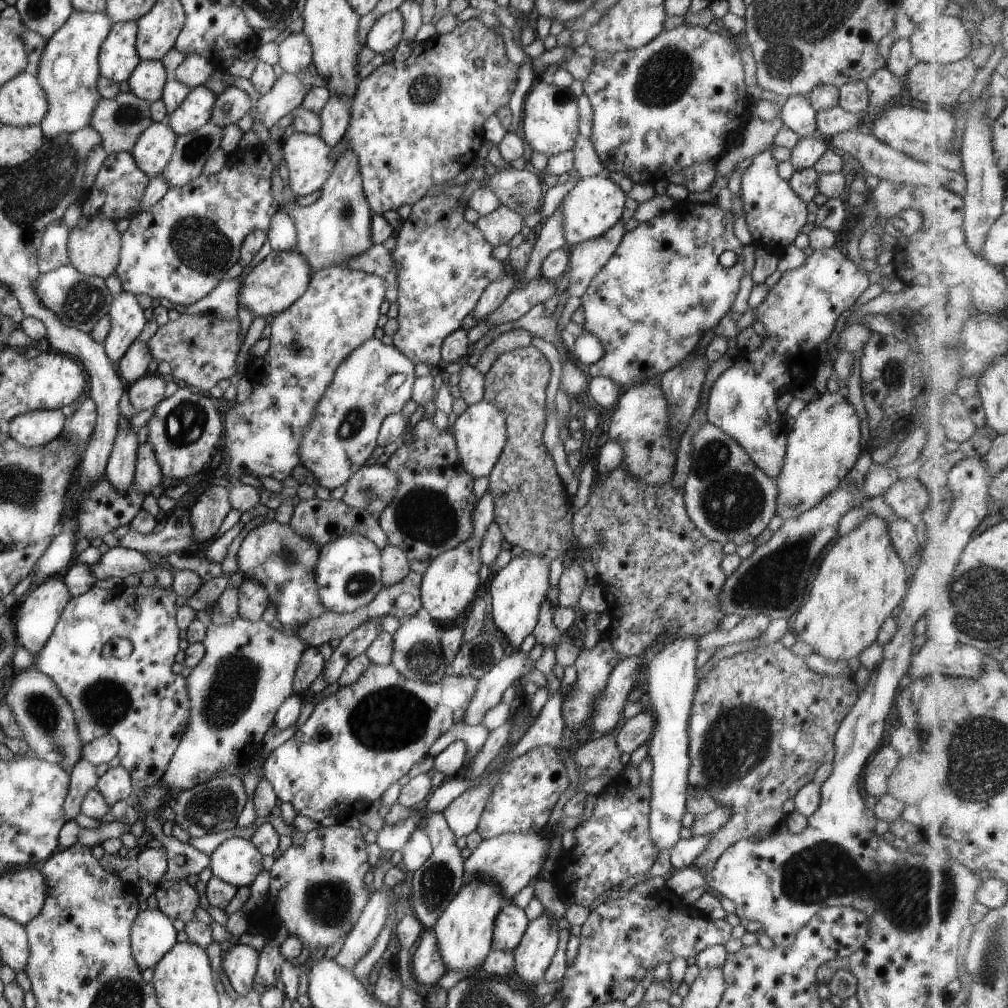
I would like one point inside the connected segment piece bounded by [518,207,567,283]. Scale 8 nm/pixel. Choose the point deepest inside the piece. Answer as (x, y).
(550, 238)

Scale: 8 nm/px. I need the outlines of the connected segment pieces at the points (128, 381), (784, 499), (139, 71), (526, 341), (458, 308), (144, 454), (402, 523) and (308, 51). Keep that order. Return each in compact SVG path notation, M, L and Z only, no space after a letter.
M136 340L116 363L117 374L124 384L130 386L148 374L148 365L152 359L147 344Z
M826 392L806 404L802 412L798 414L794 426L789 429L787 450L783 459L782 469L774 480L778 490L776 515L784 521L798 517L800 514L816 507L838 487L842 480L848 477L860 457L860 438L862 438L860 420L855 407L839 392L836 392L836 394Z
M141 61L128 78L130 92L142 101L154 103L163 96L167 74L161 61Z
M523 329L512 330L505 334L500 334L494 338L481 352L480 361L476 364L476 369L486 375L494 360L505 351L515 350L517 347L528 347L533 340L532 334Z
M464 184L454 186L435 196L424 196L412 208L412 214L404 220L398 232L397 246L391 254L397 267L399 285L397 303L399 307L399 329L393 335L393 346L416 366L426 364L432 368L441 360L441 347L446 336L467 325L470 314L476 307L482 292L501 278L507 271L505 262L492 257L492 246L483 238L475 224L463 218L467 206L458 207L458 199L465 190Z
M146 443L139 446L133 486L142 494L150 495L157 486L161 486L163 477L159 470L153 449Z
M422 419L412 430L414 441L402 444L384 464L386 469L394 470L398 478L394 497L379 518L382 530L386 532L387 542L400 548L408 558L411 571L424 575L430 562L444 552L456 549L473 536L476 524L473 515L477 498L473 492L475 480L465 469L458 455L457 443L452 430L439 430L430 419Z
M303 32L286 36L278 44L278 53L280 66L290 73L302 71L313 62L312 46Z

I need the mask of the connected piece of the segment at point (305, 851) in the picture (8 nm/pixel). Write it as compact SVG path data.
M279 803L281 816L287 826L292 829L292 846L275 860L271 873L268 912L274 917L271 929L284 926L290 937L298 938L298 941L309 951L317 948L330 949L333 945L341 943L344 936L348 935L359 922L362 910L368 903L372 892L366 886L364 878L370 869L367 856L367 843L362 832L346 827L337 822L327 828L322 825L314 828L307 834L298 832L294 828L294 820L297 816L292 804Z

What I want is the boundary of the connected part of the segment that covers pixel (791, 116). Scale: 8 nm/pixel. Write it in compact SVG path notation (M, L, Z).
M806 95L789 97L781 108L780 116L783 125L795 131L799 139L817 132L817 111L812 108Z

